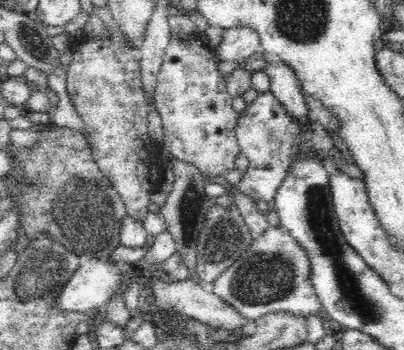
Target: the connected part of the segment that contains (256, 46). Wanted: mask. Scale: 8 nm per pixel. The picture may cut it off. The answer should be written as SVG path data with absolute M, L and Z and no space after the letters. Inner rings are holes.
M237 26L225 29L223 40L220 46L215 49L215 61L224 79L239 64L261 50L260 37L258 31L250 26Z

